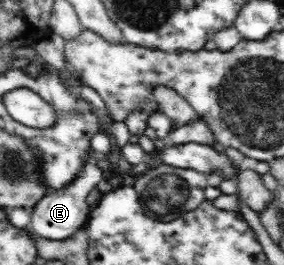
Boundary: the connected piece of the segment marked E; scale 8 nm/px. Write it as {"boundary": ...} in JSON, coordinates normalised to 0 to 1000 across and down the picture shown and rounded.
{"boundary":[[[313,547],[299,615],[285,623],[271,668],[257,683],[243,683],[229,706],[173,725],[116,789],[106,789],[109,842],[102,872],[116,887],[180,909],[218,909],[225,898],[254,894],[271,872],[299,864],[320,796],[320,781],[303,766],[306,743],[349,683],[363,675],[366,642],[345,626],[356,600],[338,592],[338,581],[342,574]]]}

